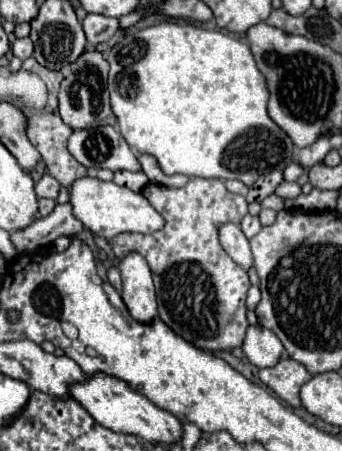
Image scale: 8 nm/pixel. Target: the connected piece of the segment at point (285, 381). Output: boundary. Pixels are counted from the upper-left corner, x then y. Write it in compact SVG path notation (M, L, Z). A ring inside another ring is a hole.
M282 358L274 368L262 368L260 370L260 380L274 390L280 398L284 398L292 408L300 406L300 386L306 384L312 376L308 374L308 370L290 358Z

